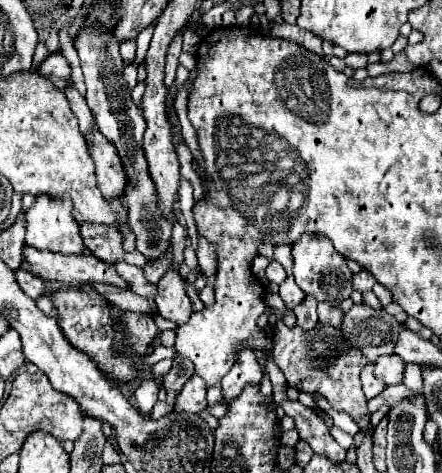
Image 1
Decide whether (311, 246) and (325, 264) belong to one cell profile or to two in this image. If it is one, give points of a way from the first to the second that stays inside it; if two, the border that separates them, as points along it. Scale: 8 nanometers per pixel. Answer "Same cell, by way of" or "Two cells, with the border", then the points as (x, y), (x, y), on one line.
Same cell, by way of (317, 262)

